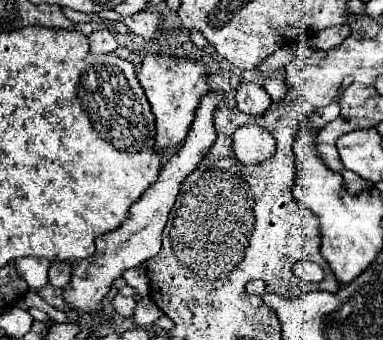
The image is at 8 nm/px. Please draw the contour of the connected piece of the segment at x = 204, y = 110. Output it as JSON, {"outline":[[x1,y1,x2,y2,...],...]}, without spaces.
{"outline":[[210,90,200,100,200,106,196,110,196,118,192,122,192,128,190,128,184,144,164,164,164,168,160,170,160,176,154,182,154,186,150,186,144,192,144,196,130,208,130,218,120,228,116,228,114,232,106,232,106,234,96,238,96,256,88,258,88,260,82,260,82,262,74,262,76,268,72,270,70,286,66,286,66,290,64,290,64,300,70,306,82,308,86,312,98,310,98,306,100,306,102,298,108,294,112,282,118,276,122,276,124,270,136,268,142,262,146,262,148,258,154,258,158,254,162,228,164,228,164,224,168,220,168,214,170,214,174,202,176,202,176,196,180,192,180,186,182,186,184,178,198,168,202,158,210,152,212,144,216,142,214,110,220,108,224,102,226,102,226,92,222,92,222,90]]}

